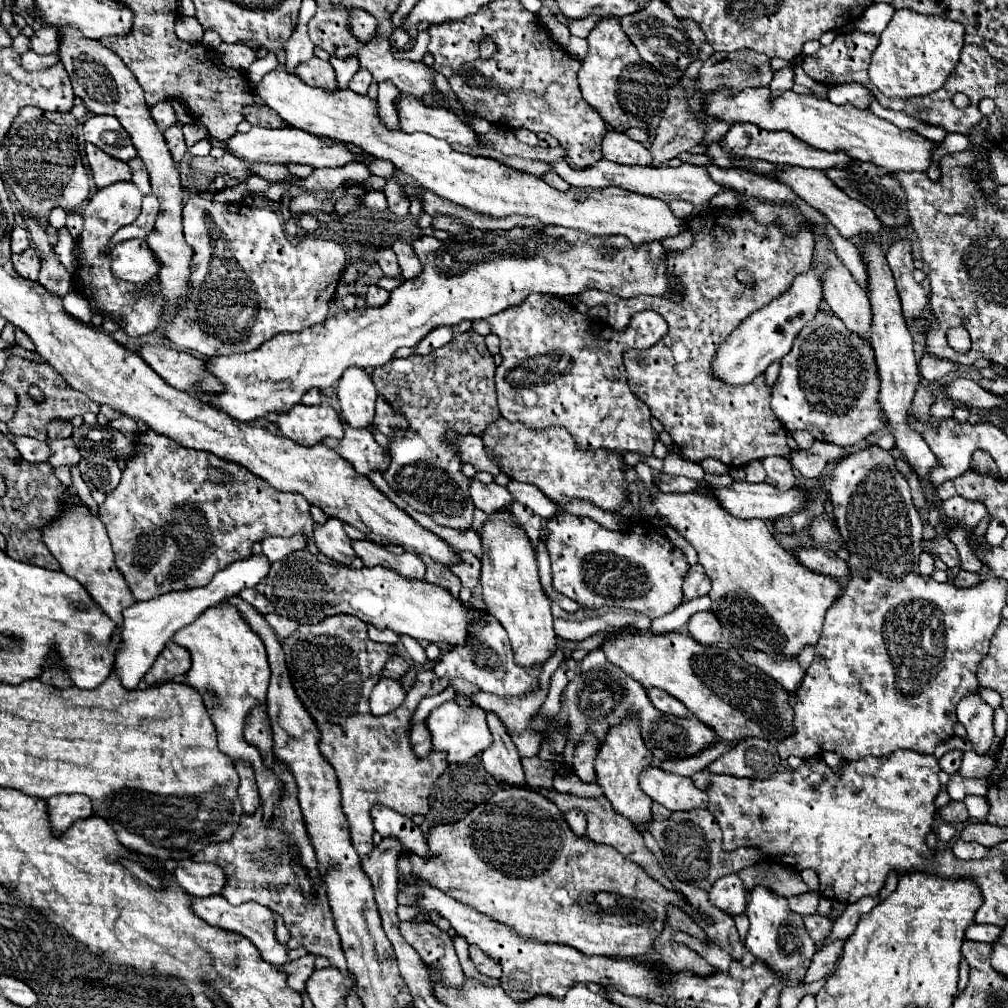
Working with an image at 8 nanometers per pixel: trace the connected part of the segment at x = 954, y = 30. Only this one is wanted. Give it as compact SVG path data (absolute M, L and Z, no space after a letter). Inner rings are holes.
M910 9L896 11L884 33L880 35L880 45L872 53L870 81L886 95L886 97L922 97L930 95L944 87L946 79L954 71L960 61L964 39L964 27L960 23L934 17L920 15Z

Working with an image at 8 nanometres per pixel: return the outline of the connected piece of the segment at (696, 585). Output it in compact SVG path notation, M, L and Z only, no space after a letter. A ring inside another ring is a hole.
M690 565L686 577L684 577L684 597L694 599L700 595L708 595L710 591L710 579L704 573L702 565Z

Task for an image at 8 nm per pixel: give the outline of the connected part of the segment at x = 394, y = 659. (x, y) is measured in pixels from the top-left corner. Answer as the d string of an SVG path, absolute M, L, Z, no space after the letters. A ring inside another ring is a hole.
M390 655L390 659L386 661L380 677L390 677L390 679L400 679L400 675L406 671L406 661L400 657L400 655Z

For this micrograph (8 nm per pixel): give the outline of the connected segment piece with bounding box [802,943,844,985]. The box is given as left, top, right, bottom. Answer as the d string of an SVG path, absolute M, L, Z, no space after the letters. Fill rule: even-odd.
M832 943L830 947L824 947L822 951L818 951L814 957L812 957L812 963L810 967L806 969L806 975L802 979L802 985L808 985L808 983L814 983L816 979L828 975L834 971L836 967L836 961L842 953L842 945L844 943Z

